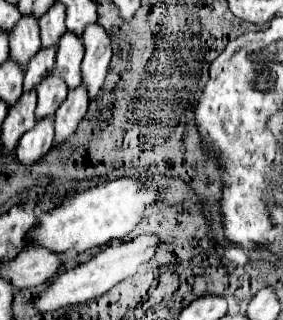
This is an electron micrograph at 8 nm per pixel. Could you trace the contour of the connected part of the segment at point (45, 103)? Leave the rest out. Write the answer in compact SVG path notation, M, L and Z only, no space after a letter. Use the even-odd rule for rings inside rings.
M49 74L49 78L45 82L41 82L41 86L37 86L37 110L35 110L35 118L37 120L53 118L57 108L61 106L61 102L65 98L67 98L65 84L61 82L61 78L57 78L57 74Z

